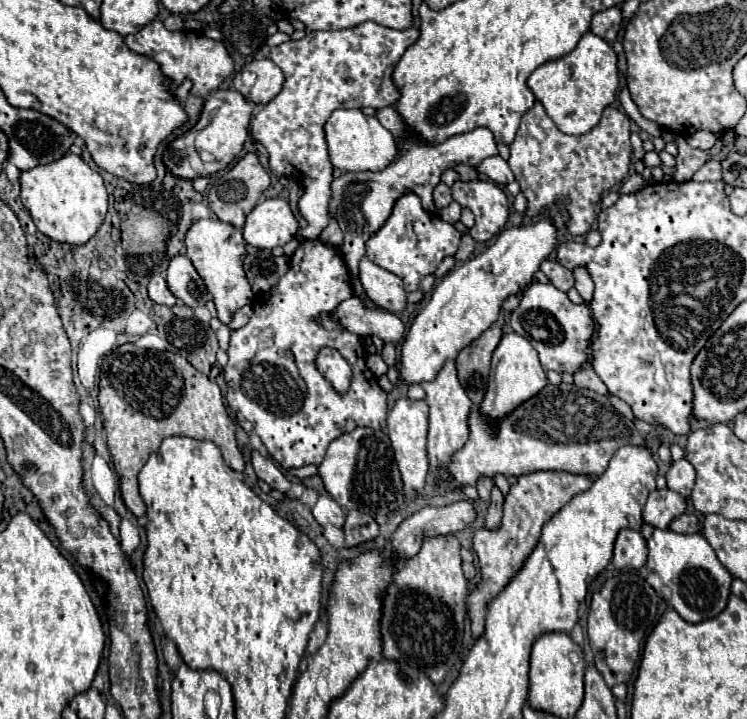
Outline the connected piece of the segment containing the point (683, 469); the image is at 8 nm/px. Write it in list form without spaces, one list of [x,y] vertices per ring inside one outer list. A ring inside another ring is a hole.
[[[686,458],[674,462],[670,466],[670,470],[666,472],[668,488],[674,490],[676,494],[684,496],[684,498],[690,496],[690,492],[694,488],[694,478],[696,478],[696,470],[694,470],[694,466]]]

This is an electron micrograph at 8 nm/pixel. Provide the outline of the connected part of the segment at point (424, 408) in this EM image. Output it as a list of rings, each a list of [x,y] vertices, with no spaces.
[[[400,398],[388,414],[388,436],[394,448],[396,464],[402,474],[406,488],[422,492],[424,480],[428,474],[428,456],[426,456],[426,432],[428,432],[428,404],[424,400]]]

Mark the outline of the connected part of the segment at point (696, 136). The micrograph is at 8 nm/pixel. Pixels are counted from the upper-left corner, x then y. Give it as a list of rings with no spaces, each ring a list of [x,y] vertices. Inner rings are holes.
[[[698,130],[698,132],[694,132],[694,134],[688,138],[688,144],[694,146],[694,148],[700,148],[700,150],[710,150],[710,148],[714,146],[716,138],[718,138],[718,136],[712,134],[712,132]]]

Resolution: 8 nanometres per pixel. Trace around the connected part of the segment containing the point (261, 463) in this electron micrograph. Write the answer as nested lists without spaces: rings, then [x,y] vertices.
[[[252,452],[252,464],[254,464],[256,476],[262,478],[270,488],[276,488],[282,494],[290,492],[292,482],[288,478],[284,478],[284,472],[274,464],[272,458],[264,458],[258,452]]]

